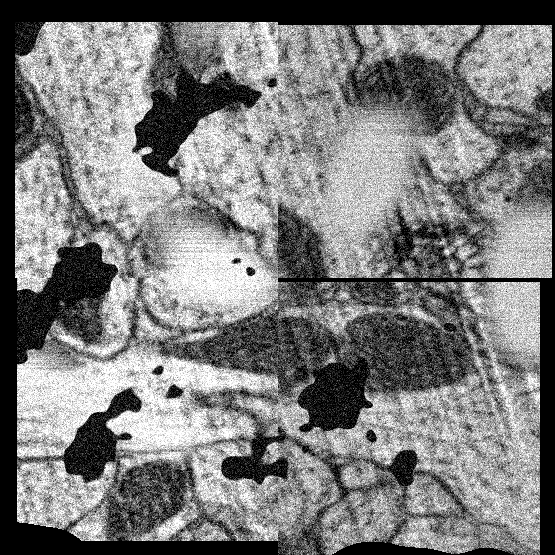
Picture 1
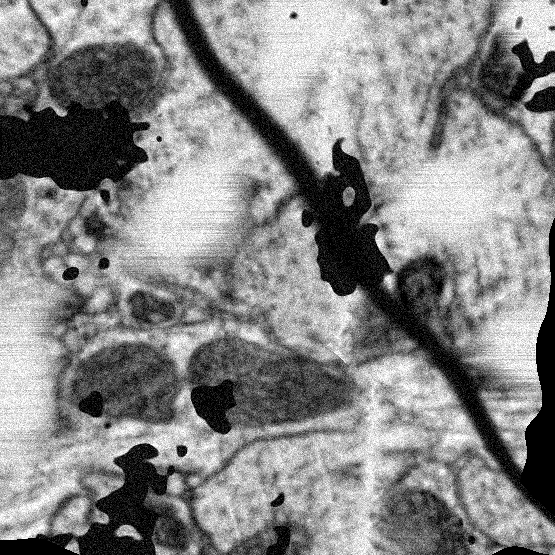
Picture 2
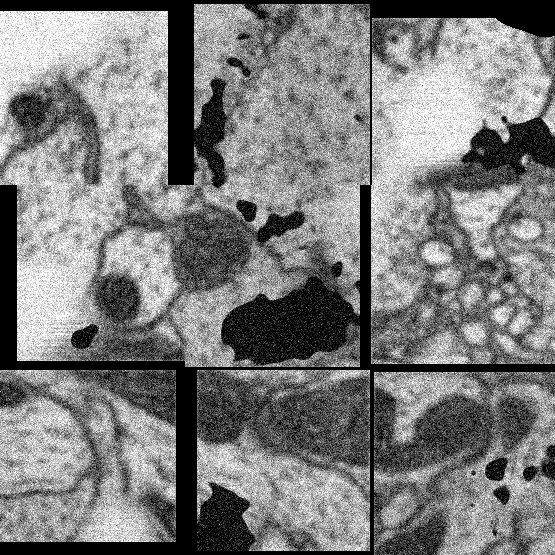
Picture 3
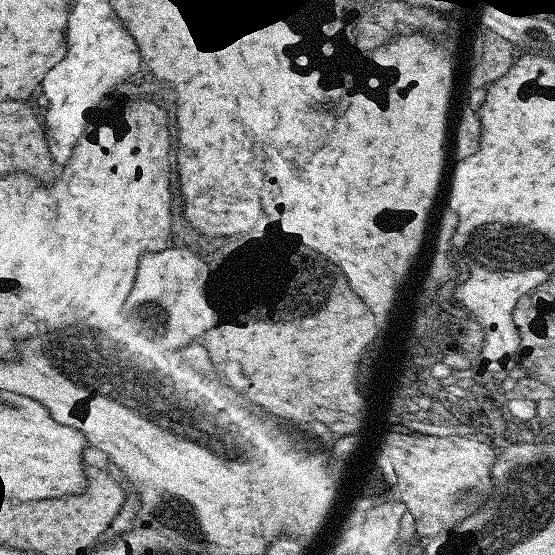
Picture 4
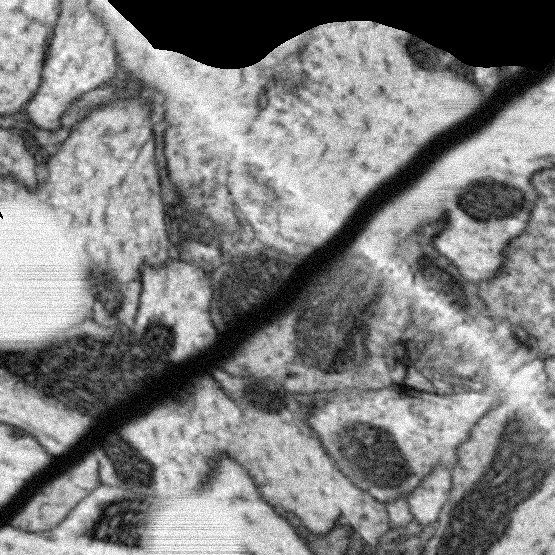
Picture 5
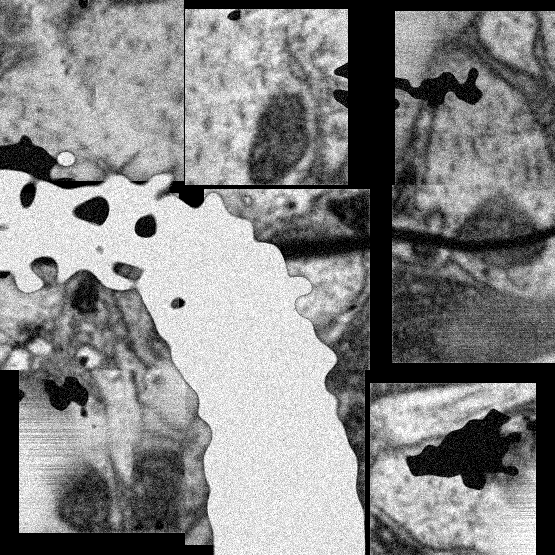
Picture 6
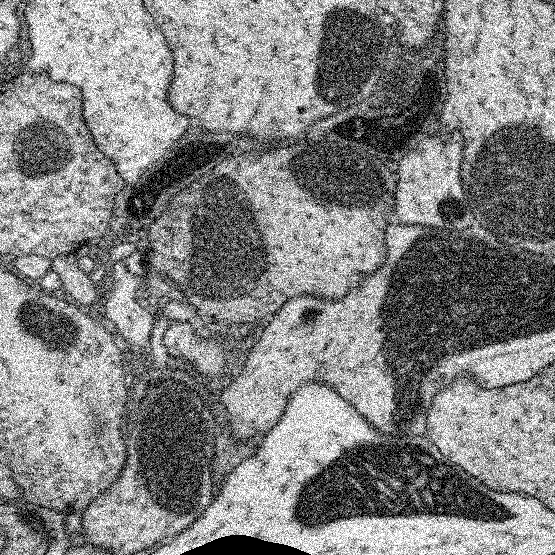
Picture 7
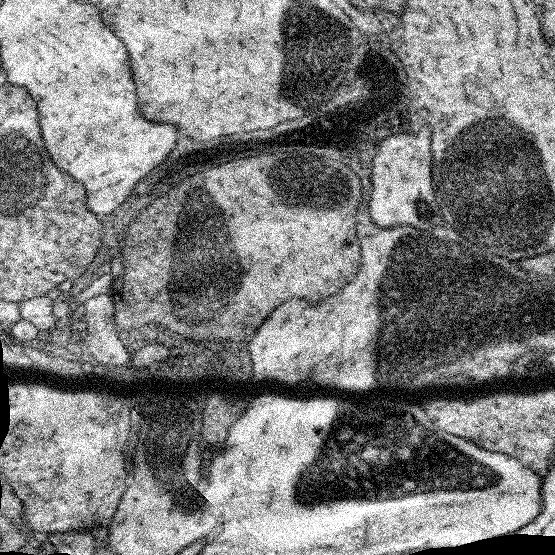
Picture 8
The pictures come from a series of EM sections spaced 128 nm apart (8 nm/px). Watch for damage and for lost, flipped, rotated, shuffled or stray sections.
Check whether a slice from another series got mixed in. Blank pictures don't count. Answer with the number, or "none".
none

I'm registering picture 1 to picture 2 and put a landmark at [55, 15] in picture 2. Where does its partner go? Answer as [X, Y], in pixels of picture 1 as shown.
[461, 38]

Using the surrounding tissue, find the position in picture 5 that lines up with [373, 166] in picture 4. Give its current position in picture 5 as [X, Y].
[345, 157]

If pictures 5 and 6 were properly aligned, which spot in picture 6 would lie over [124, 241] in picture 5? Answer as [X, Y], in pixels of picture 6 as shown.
[460, 208]

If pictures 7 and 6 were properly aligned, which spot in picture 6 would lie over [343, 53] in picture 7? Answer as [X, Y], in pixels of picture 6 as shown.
[272, 125]

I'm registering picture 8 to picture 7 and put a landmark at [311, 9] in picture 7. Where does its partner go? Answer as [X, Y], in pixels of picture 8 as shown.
[277, 20]

